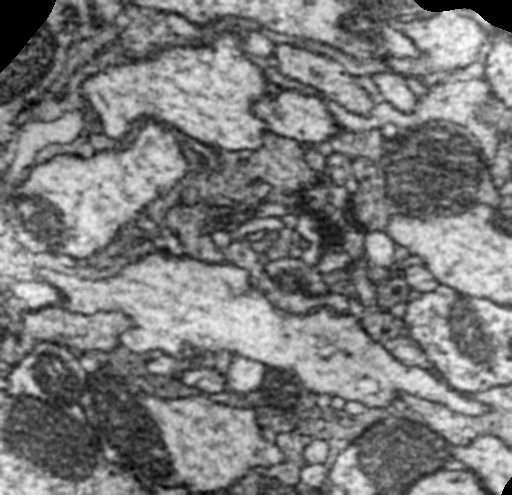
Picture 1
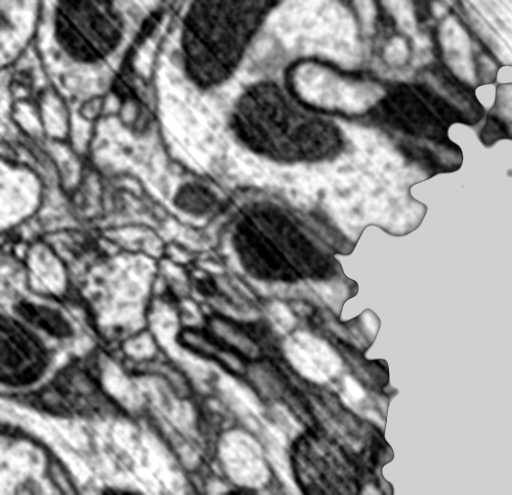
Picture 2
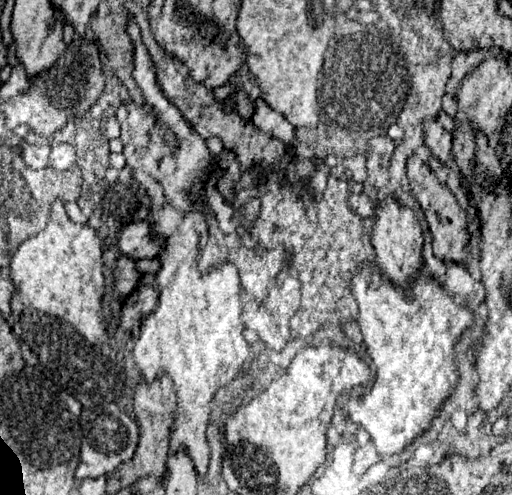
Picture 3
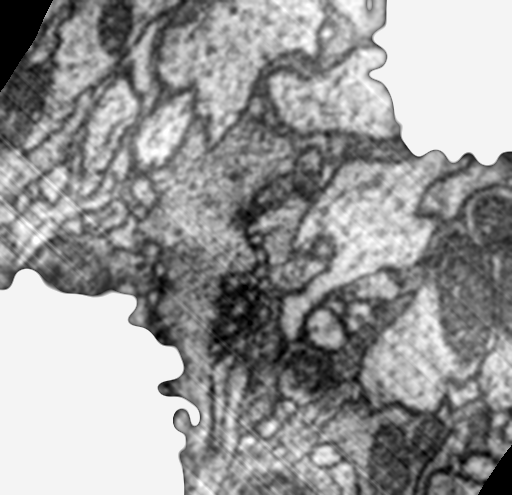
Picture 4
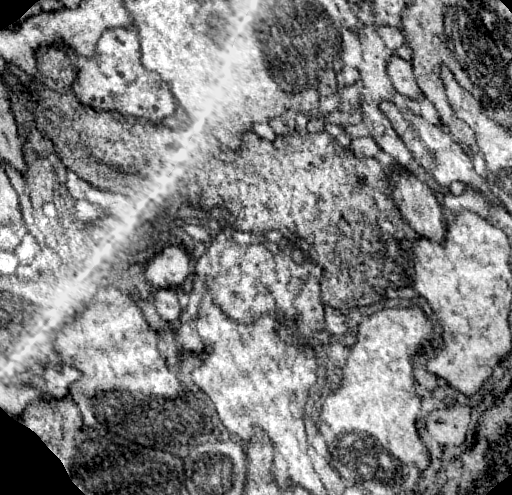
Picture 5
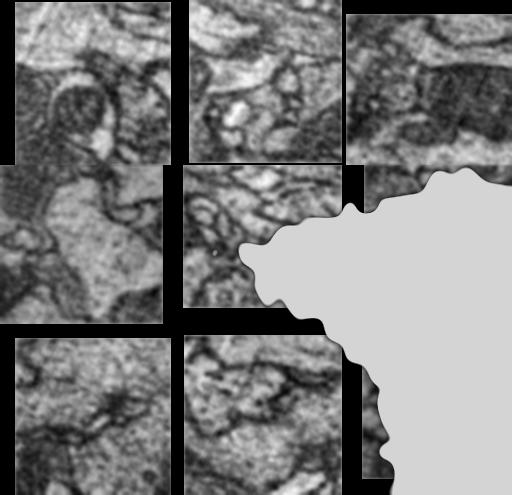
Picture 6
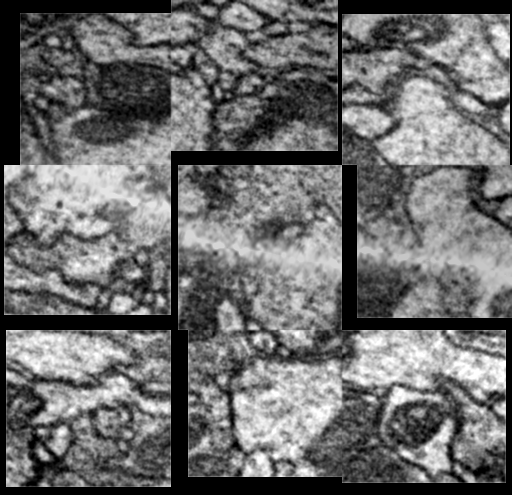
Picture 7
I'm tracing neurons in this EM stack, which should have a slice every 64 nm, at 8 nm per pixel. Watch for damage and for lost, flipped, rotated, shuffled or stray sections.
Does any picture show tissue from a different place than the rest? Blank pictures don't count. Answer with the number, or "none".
2

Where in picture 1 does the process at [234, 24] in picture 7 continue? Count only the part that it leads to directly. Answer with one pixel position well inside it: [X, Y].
[391, 87]

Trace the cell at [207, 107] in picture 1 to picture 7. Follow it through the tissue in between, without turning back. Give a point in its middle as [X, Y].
[432, 136]

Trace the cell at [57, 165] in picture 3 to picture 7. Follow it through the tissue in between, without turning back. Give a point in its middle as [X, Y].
[108, 424]

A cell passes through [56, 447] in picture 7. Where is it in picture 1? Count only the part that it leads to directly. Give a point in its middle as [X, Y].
[380, 465]

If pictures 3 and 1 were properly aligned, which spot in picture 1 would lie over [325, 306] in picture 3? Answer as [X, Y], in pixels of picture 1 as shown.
[207, 171]

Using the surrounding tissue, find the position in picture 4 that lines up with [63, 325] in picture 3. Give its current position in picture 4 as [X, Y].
[446, 332]

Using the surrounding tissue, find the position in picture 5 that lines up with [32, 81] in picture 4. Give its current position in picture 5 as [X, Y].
[497, 86]

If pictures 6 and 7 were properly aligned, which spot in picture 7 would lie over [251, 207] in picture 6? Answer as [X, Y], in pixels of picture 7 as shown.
[226, 48]

